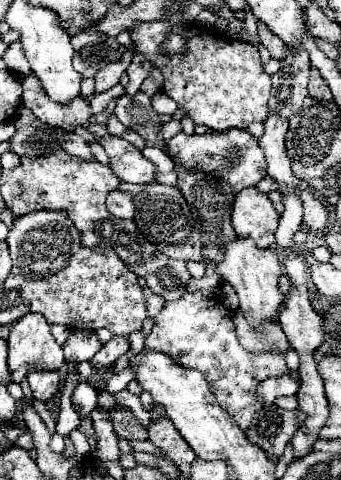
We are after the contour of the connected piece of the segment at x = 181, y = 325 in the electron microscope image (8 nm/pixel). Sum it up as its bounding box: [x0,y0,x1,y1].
[146,291,288,433]

